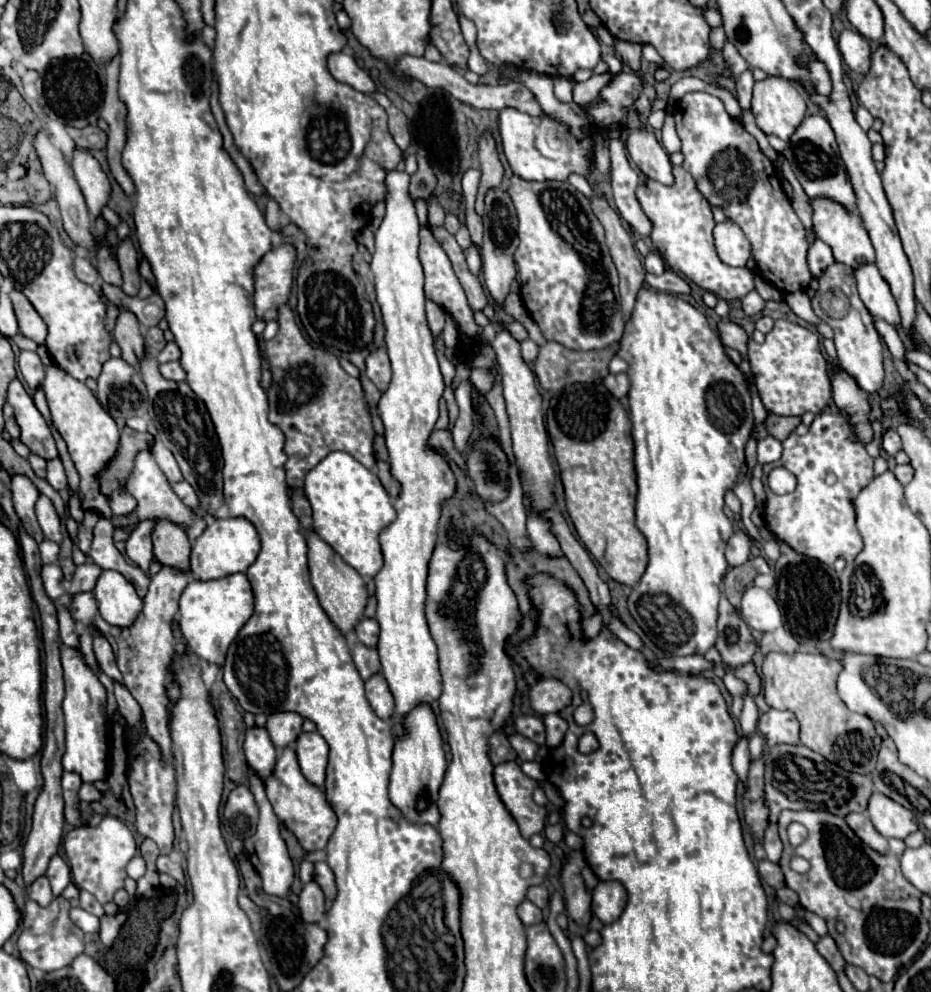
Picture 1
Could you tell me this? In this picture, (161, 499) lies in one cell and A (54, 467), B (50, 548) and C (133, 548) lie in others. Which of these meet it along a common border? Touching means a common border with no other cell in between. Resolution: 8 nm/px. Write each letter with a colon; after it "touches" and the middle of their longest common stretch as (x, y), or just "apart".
A: apart
B: apart
C: touches (143, 520)

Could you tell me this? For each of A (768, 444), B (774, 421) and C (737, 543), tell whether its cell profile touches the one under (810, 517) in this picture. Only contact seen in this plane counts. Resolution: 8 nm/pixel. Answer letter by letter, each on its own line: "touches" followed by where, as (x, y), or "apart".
A: touches (778, 458)
B: touches (787, 436)
C: apart

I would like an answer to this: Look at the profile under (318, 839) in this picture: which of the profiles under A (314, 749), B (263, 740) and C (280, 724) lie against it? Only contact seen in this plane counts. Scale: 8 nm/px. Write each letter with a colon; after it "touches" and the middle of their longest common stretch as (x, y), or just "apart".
A: touches (302, 772)
B: touches (272, 766)
C: touches (285, 746)

